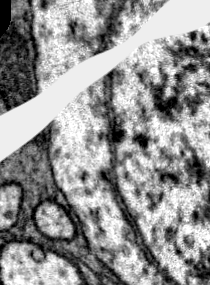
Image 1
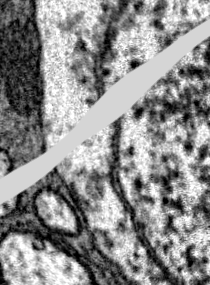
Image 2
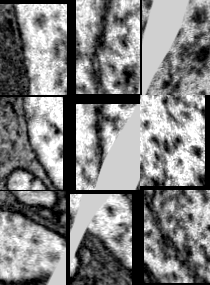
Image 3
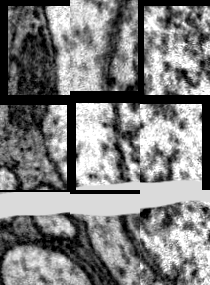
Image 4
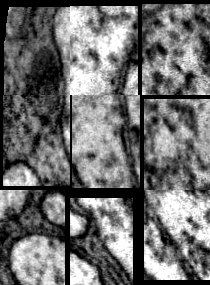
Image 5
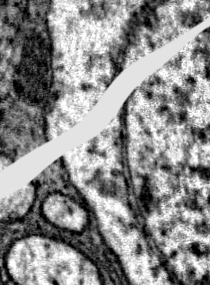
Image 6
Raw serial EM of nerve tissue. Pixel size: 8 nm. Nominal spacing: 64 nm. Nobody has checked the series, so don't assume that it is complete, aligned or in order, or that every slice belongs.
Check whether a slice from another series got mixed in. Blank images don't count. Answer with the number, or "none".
none

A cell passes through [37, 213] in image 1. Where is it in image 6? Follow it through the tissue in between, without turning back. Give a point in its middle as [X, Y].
[59, 209]

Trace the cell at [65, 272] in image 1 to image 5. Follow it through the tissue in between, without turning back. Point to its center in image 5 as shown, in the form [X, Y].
[54, 271]

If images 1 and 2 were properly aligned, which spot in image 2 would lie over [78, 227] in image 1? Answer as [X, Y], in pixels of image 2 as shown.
[79, 223]

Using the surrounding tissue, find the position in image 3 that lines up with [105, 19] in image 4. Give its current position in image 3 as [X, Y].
[96, 16]

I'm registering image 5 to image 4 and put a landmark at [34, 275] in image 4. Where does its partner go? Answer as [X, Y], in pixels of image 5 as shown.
[41, 265]

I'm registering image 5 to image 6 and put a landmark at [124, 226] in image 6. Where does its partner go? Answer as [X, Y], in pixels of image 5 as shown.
[125, 227]

